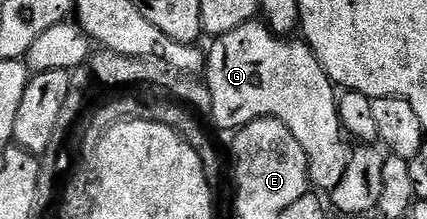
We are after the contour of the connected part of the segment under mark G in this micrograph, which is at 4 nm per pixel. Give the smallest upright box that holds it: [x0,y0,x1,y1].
[203,20,351,192]

